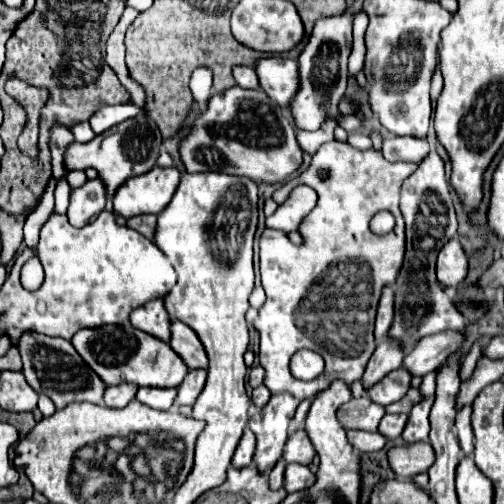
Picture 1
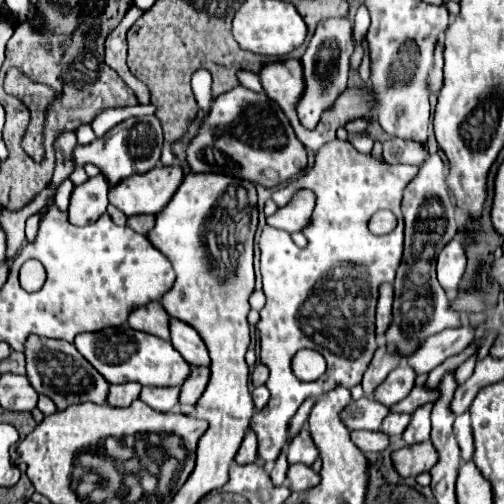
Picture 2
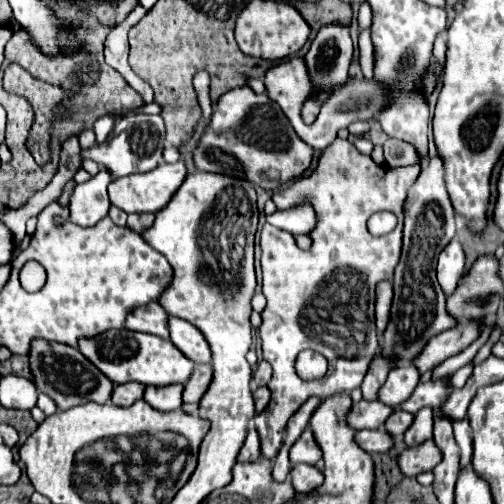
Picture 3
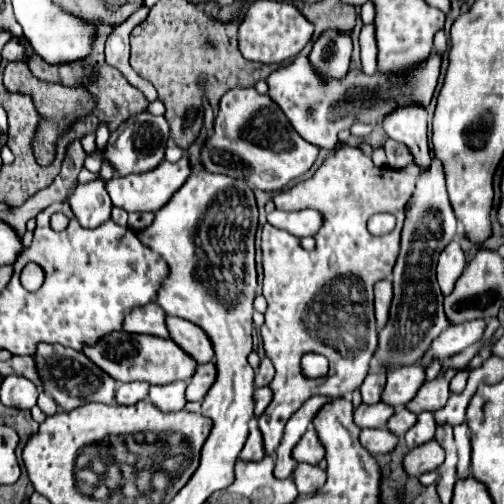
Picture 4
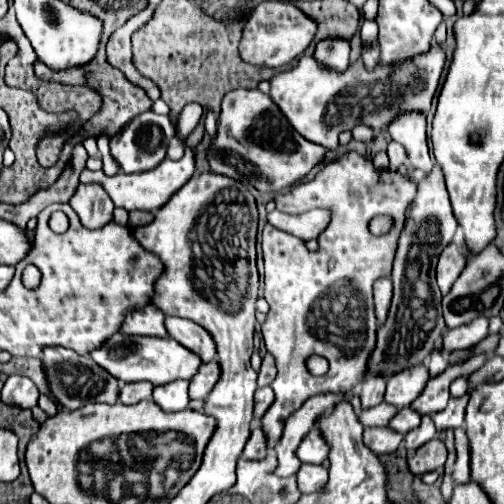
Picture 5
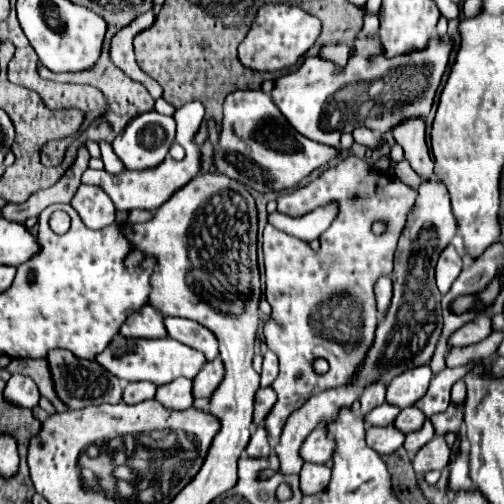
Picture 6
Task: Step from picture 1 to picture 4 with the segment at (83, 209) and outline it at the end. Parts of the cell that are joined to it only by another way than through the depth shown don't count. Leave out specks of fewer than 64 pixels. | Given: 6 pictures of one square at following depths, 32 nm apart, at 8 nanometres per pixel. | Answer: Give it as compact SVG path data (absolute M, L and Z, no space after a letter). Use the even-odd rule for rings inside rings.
M103 162L100 176L96 180L76 186L72 200L68 200L68 204L74 212L74 218L80 222L80 226L96 228L98 224L110 218L112 202L104 184L114 176L115 172L111 164Z

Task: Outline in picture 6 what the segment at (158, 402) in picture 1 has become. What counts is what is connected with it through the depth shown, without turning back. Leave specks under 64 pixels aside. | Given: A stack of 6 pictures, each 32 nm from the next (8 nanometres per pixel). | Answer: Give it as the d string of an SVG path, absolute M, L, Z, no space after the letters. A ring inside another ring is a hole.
M176 378L170 384L158 386L154 396L168 410L186 410L192 406L192 380Z

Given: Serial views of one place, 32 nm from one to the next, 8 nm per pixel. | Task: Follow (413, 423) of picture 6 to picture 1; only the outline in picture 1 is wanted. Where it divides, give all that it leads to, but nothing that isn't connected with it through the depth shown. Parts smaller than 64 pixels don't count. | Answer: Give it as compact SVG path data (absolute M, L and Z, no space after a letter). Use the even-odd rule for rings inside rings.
M386 414L378 426L378 432L386 438L398 438L404 430L408 416L406 414Z

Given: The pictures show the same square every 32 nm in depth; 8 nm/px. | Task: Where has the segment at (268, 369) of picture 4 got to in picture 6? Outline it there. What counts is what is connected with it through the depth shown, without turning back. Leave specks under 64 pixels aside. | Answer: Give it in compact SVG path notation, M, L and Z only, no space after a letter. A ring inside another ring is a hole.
M274 352L264 354L264 364L262 364L262 374L260 374L260 386L270 386L278 376L278 360Z

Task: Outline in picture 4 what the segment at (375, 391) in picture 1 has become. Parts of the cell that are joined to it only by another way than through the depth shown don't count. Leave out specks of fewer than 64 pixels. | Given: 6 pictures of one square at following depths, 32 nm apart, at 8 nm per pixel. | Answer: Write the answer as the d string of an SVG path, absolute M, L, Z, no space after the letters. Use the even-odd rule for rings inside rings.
M416 364L390 370L388 382L382 390L382 402L394 408L402 408L408 400L412 400L422 382L424 382L424 368Z

